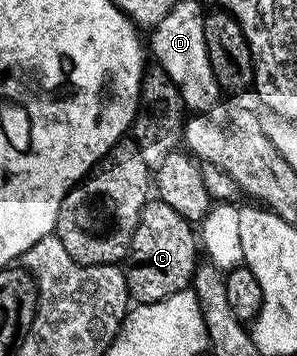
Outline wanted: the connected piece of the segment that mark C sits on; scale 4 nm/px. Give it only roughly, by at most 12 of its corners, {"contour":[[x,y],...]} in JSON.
{"contour":[[153,197],[124,268],[130,300],[154,303],[192,284],[199,239]]}

